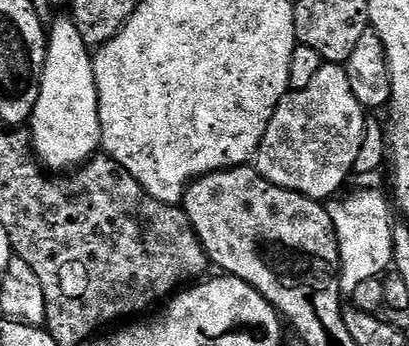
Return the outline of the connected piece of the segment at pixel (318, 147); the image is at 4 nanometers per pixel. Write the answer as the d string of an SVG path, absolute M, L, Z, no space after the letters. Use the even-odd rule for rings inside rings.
M328 63L305 89L288 90L277 105L265 137L253 160L256 171L273 185L301 193L310 199L330 200L340 194L339 186L355 171L357 153L365 125L369 121L365 108L353 97L346 66Z

